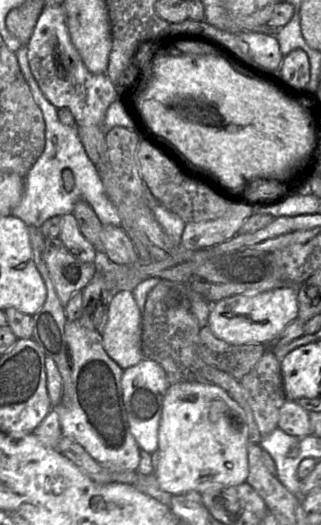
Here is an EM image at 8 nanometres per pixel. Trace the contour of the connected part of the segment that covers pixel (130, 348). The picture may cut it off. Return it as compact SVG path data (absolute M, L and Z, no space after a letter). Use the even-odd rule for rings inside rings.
M128 290L113 295L107 310L109 319L102 333L103 347L108 356L125 370L144 358L141 350L142 311L133 292Z

